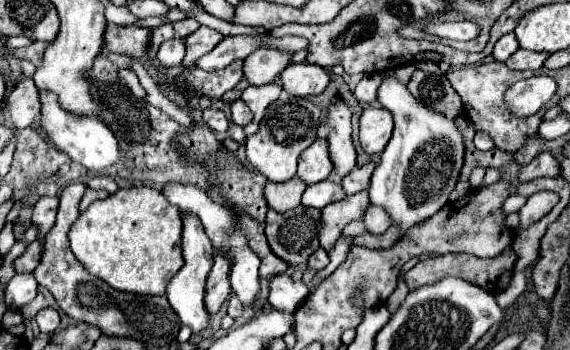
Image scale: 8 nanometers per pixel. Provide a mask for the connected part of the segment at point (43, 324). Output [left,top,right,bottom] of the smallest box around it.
[37,308,59,334]

